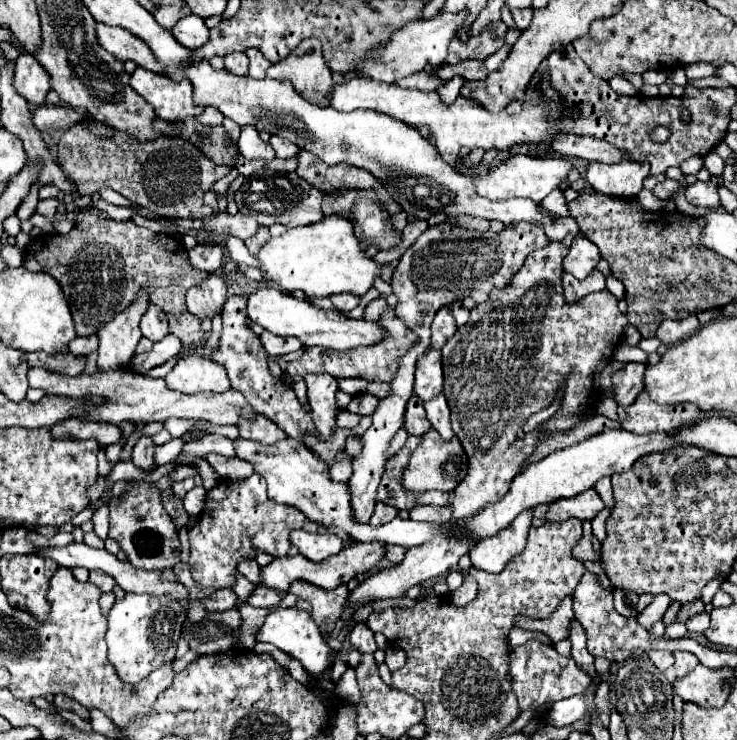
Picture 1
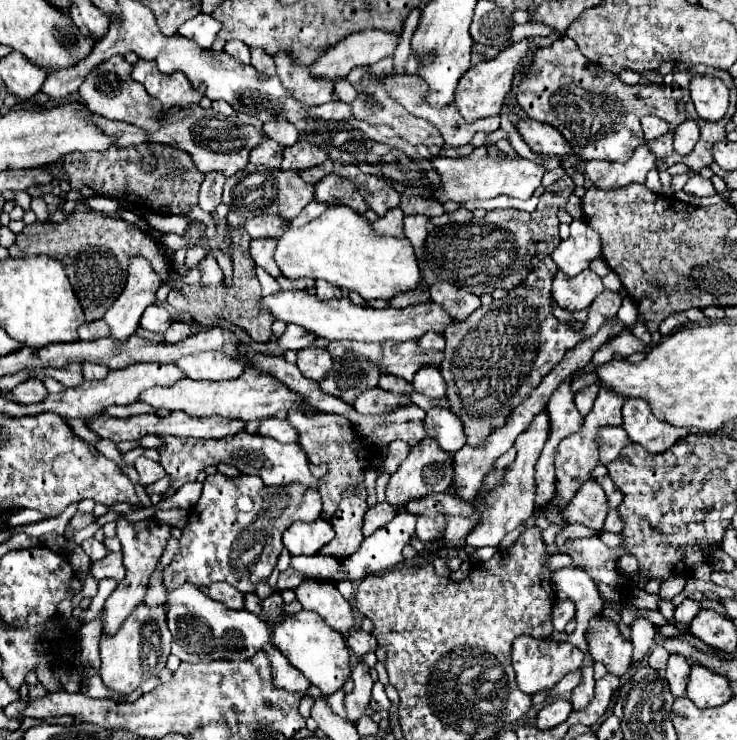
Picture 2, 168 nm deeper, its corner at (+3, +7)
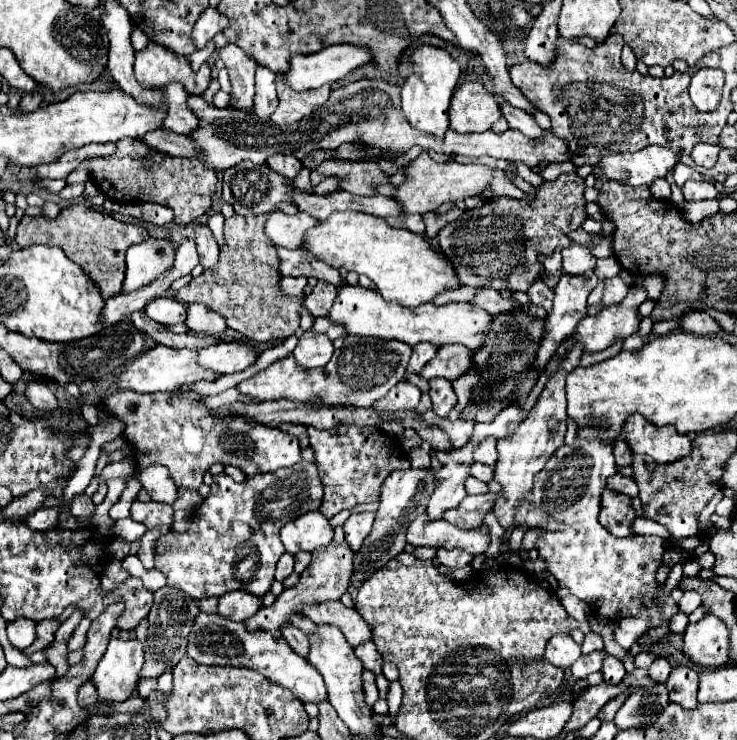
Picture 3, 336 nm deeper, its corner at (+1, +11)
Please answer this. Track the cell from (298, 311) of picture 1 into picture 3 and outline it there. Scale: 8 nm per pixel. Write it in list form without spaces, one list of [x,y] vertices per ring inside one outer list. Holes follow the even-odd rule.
[[[348,284],[338,290],[338,298],[328,316],[344,324],[348,334],[354,336],[374,336],[386,340],[396,338],[410,346],[416,346],[420,342],[430,342],[434,346],[456,342],[456,344],[464,344],[470,350],[476,350],[480,344],[484,344],[484,336],[492,322],[492,316],[486,310],[468,302],[452,302],[444,306],[434,306],[428,302],[416,308],[406,308],[400,304],[386,302],[376,290],[362,286],[348,286]]]

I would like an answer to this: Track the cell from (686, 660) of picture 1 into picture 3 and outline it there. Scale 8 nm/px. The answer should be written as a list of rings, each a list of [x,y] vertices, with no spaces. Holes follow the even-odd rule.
[[[686,666],[674,668],[668,682],[668,698],[674,704],[680,704],[682,708],[696,708],[696,692],[698,692],[698,672]]]

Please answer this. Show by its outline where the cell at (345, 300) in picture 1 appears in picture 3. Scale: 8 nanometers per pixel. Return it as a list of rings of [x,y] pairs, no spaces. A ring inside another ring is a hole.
[[[318,282],[312,290],[310,296],[304,298],[304,308],[314,316],[328,316],[328,308],[332,308],[334,300],[336,300],[336,288],[332,284],[326,282]]]

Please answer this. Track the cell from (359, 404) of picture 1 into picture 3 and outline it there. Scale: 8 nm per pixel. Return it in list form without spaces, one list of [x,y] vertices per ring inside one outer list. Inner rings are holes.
[[[402,380],[400,384],[396,384],[384,398],[380,398],[378,402],[374,402],[372,408],[376,408],[378,412],[398,412],[398,410],[416,410],[420,402],[420,390]]]

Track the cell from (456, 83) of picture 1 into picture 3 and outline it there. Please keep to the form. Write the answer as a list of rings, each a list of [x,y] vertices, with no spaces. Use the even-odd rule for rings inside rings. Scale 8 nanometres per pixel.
[[[430,46],[418,48],[412,54],[412,62],[414,62],[412,64],[414,74],[410,74],[402,86],[404,114],[408,122],[412,124],[412,128],[434,134],[434,136],[444,136],[444,132],[448,130],[448,106],[460,76],[460,66],[446,50],[430,48]]]

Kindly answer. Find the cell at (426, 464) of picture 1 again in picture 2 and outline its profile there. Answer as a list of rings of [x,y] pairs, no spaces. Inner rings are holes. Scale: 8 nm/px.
[[[424,438],[416,446],[410,448],[408,458],[400,464],[400,468],[392,474],[388,488],[386,488],[386,502],[390,502],[394,508],[402,508],[412,498],[422,498],[432,492],[446,492],[452,486],[454,480],[454,454],[446,452],[438,446],[436,440]]]

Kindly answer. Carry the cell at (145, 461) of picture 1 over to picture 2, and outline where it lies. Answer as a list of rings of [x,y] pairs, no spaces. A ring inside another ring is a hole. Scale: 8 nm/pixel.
[[[138,456],[136,462],[134,462],[134,466],[136,466],[138,474],[140,474],[140,484],[144,484],[144,486],[148,486],[148,484],[160,480],[162,476],[166,476],[164,468],[158,462],[148,460],[146,456]]]

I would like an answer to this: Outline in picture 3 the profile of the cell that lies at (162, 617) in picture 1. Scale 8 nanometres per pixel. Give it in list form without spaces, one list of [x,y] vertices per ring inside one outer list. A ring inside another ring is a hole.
[[[110,640],[106,654],[90,678],[92,686],[98,692],[98,702],[114,704],[128,700],[136,690],[142,664],[144,644],[138,640]]]

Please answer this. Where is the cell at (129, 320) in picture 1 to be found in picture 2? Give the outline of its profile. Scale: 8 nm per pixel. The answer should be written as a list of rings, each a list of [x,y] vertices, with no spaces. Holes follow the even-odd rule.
[[[132,258],[128,266],[128,280],[124,292],[104,314],[110,326],[110,338],[116,342],[126,342],[140,324],[142,312],[156,302],[156,290],[160,288],[160,278],[144,258]]]

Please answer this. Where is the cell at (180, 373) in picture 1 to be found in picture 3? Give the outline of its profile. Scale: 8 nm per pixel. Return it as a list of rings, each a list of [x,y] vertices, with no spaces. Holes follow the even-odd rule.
[[[220,342],[220,344],[200,350],[198,362],[204,368],[210,368],[220,374],[242,372],[258,360],[258,352],[252,352],[252,348],[254,346],[250,346],[248,342],[242,342],[242,344]]]

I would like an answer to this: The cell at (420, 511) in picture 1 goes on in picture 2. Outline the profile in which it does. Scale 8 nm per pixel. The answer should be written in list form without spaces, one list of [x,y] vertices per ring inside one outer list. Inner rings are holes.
[[[416,516],[416,536],[420,538],[420,542],[424,544],[432,544],[438,536],[438,532],[444,528],[444,516]]]

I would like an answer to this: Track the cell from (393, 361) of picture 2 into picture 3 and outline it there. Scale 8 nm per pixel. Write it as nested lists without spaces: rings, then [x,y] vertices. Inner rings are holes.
[[[446,344],[438,348],[434,360],[428,362],[420,374],[426,380],[432,378],[456,380],[462,374],[468,374],[470,370],[472,370],[472,350],[464,348],[462,344]]]

